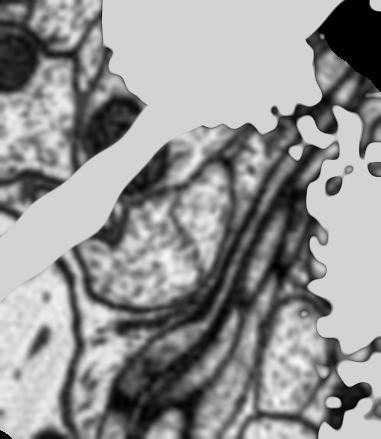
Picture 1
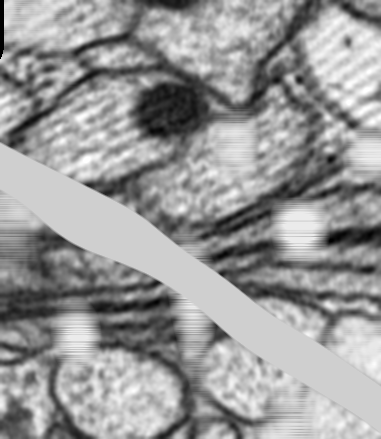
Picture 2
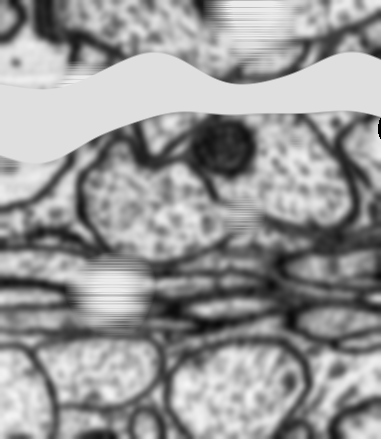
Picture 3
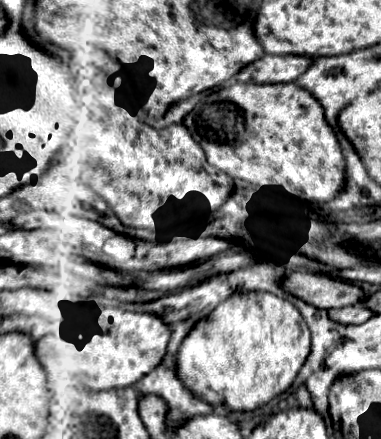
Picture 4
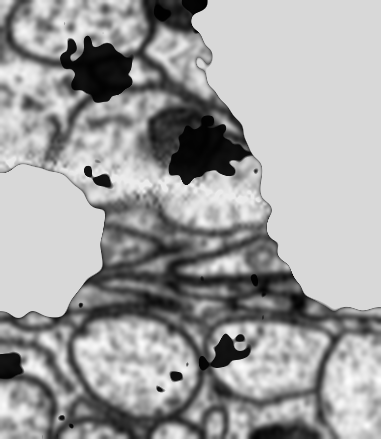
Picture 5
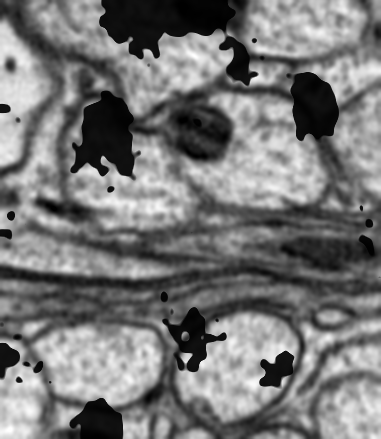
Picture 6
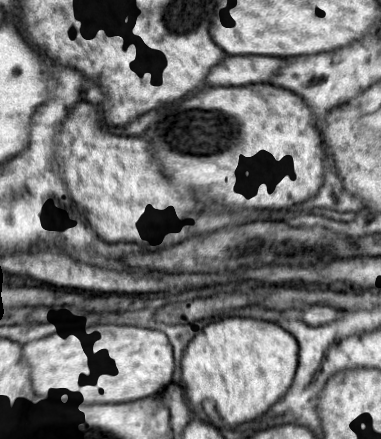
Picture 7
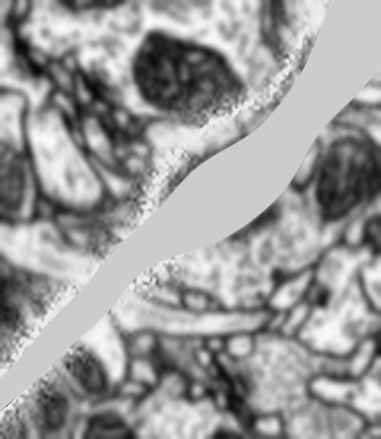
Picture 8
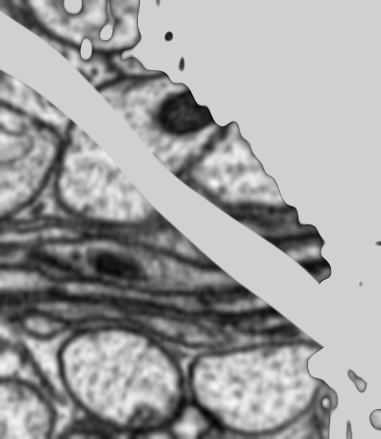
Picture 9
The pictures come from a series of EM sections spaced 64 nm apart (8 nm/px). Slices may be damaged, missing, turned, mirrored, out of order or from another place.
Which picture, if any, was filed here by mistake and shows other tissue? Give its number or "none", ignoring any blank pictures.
8

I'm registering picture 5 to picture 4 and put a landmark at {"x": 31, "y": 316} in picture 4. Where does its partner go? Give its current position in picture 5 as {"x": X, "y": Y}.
{"x": 339, "y": 317}

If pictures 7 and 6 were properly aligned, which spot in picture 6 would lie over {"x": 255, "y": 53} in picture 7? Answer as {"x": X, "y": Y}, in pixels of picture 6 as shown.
{"x": 269, "y": 56}

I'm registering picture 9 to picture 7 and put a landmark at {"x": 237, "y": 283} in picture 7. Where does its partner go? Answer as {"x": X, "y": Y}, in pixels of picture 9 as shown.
{"x": 115, "y": 298}

